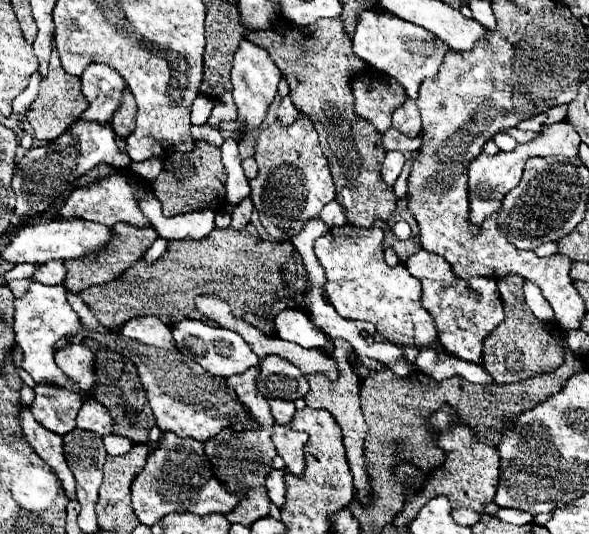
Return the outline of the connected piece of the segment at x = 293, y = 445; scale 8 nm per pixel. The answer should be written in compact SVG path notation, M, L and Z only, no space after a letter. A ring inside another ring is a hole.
M274 425L274 429L276 429L276 433L274 433L272 441L274 441L278 453L282 455L282 459L286 461L286 469L300 475L304 471L302 447L308 441L308 435L292 431L290 427L284 427L284 425Z

